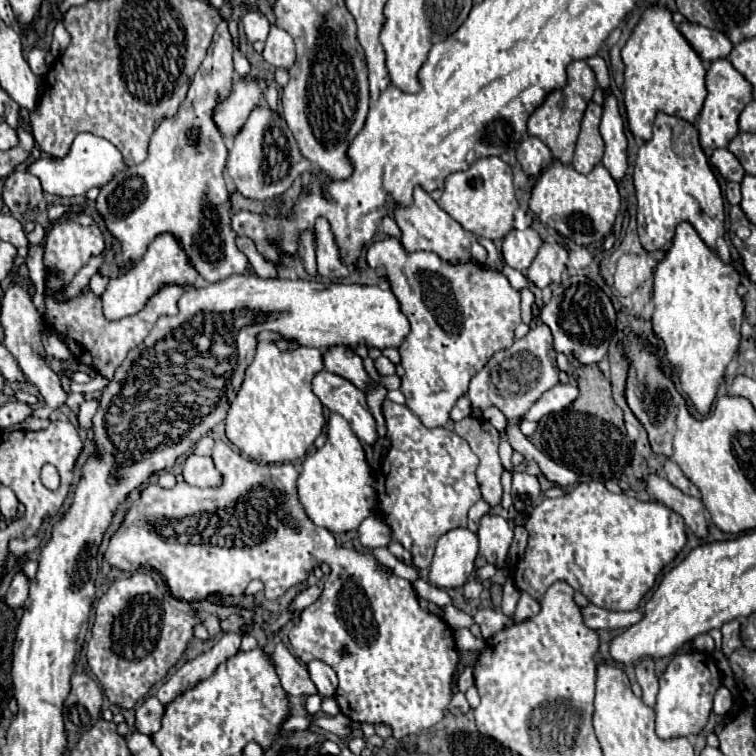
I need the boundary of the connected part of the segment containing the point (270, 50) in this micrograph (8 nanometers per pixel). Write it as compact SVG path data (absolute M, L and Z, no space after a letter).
M275 24L271 26L271 32L265 40L265 50L263 50L263 58L273 64L273 66L283 66L283 68L291 68L295 62L295 44L293 38L277 28Z

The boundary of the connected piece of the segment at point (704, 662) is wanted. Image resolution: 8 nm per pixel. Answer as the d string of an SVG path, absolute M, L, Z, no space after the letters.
M701 652L693 654L677 654L671 658L667 670L659 678L659 694L657 694L657 704L655 704L655 732L663 740L679 738L679 736L689 736L689 734L699 734L707 718L711 714L713 706L713 694L721 686L721 676L719 668L713 658L707 658Z

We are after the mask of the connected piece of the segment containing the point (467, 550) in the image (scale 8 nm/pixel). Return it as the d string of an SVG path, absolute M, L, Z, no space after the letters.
M455 528L437 540L429 582L437 588L461 588L473 574L479 542L467 528Z

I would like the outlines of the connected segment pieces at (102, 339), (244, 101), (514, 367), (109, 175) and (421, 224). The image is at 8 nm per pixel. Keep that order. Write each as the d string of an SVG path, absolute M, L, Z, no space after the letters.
M165 286L165 290L161 290L161 294L155 294L145 310L123 318L121 322L105 322L105 316L101 314L101 298L95 296L89 288L85 288L77 298L71 298L67 302L57 302L53 298L45 298L45 322L51 324L53 332L57 332L63 342L69 346L69 350L73 352L73 356L85 364L91 366L95 372L99 372L101 376L105 376L107 380L113 378L117 366L121 366L121 362L125 360L125 354L137 346L137 342L141 342L141 338L145 338L145 334L155 326L157 318L163 314L177 314L177 298L181 298L181 294L185 292L185 286Z
M235 76L229 96L219 100L217 106L213 108L213 122L219 128L221 136L225 140L235 138L241 132L251 110L257 106L259 106L259 96L249 96L247 78Z
M537 322L529 332L527 336L523 336L521 340L515 340L511 348L505 348L505 350L499 350L493 354L493 358L483 366L481 372L477 372L473 378L471 378L471 386L469 386L469 400L471 400L471 406L473 410L481 408L485 410L487 406L497 406L505 416L507 416L507 438L509 438L509 444L513 446L513 450L521 452L527 460L535 460L541 468L541 472L545 474L545 478L557 486L563 486L563 488L569 488L577 482L577 474L571 472L569 468L561 466L561 464L555 464L553 460L549 460L545 454L541 454L525 436L531 436L538 428L538 423L533 421L523 421L520 429L517 426L517 420L529 410L529 406L543 394L547 392L549 388L553 388L559 380L559 368L555 364L555 350L553 350L553 334L549 330L549 326L545 326L543 322Z
M79 134L71 146L71 152L65 158L53 158L53 156L43 156L37 162L33 162L29 166L29 172L33 176L37 176L43 184L43 190L47 194L55 194L55 196L85 196L87 190L91 190L93 186L101 188L107 182L113 180L113 176L117 172L127 170L121 152L105 138L99 138L95 134Z
M417 186L417 190L413 192L413 206L407 208L399 208L393 212L395 222L399 224L403 236L401 236L401 244L407 252L417 252L417 250L431 250L435 252L441 260L447 260L451 264L457 262L471 262L471 242L473 236L469 232L465 232L457 222L453 222L453 218L449 218L449 214L445 214L439 204Z

